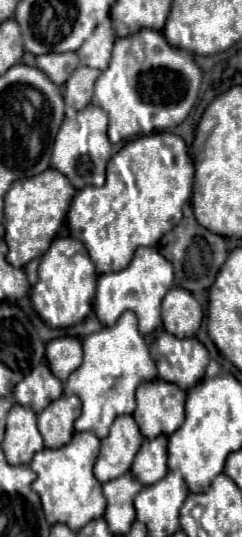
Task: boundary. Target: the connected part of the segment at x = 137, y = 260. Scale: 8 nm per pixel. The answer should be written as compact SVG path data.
M139 247L135 251L129 267L125 267L123 271L107 273L107 275L99 277L93 309L95 309L97 319L107 327L111 327L123 311L135 311L135 315L139 319L139 333L149 335L161 325L161 301L163 301L163 295L171 287L173 287L173 267L171 267L171 263L157 249Z

